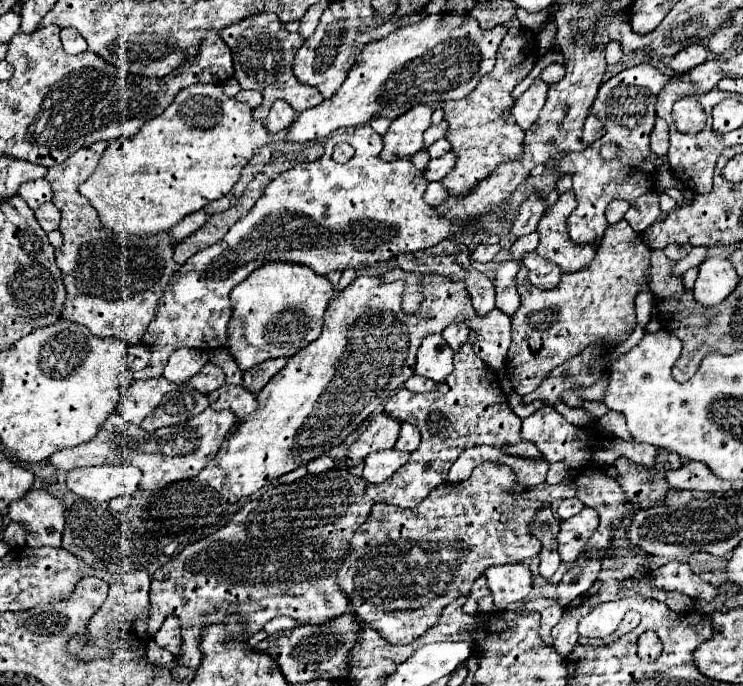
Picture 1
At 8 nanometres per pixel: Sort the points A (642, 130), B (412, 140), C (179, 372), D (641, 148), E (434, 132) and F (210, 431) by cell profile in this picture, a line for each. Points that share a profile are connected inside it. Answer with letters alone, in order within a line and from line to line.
A D
B
C
E
F

